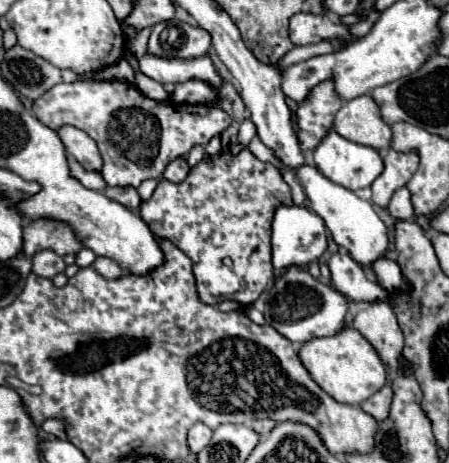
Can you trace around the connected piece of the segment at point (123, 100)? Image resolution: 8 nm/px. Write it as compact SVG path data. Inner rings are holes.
M75 81L75 83L59 83L33 101L35 117L57 131L63 125L73 125L85 131L89 137L97 141L97 147L103 157L101 175L109 187L139 187L147 179L161 179L165 165L173 159L187 159L189 151L195 145L207 145L213 137L219 137L229 125L231 117L219 105L171 105L159 103L143 93L131 83L125 81Z

